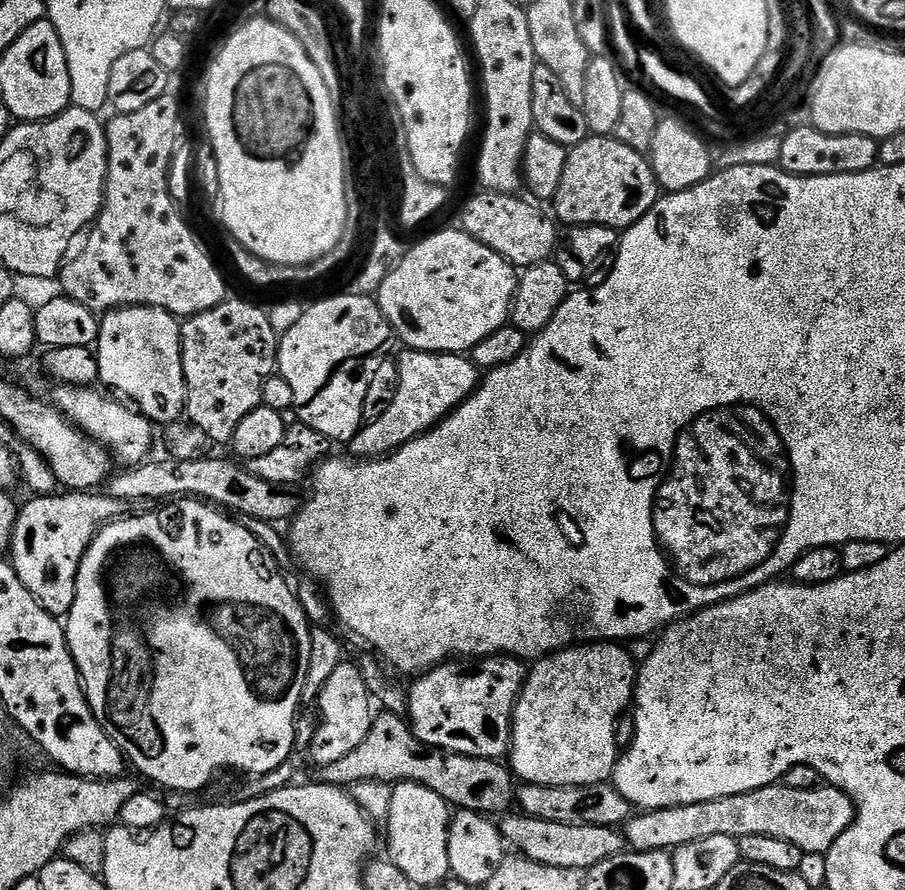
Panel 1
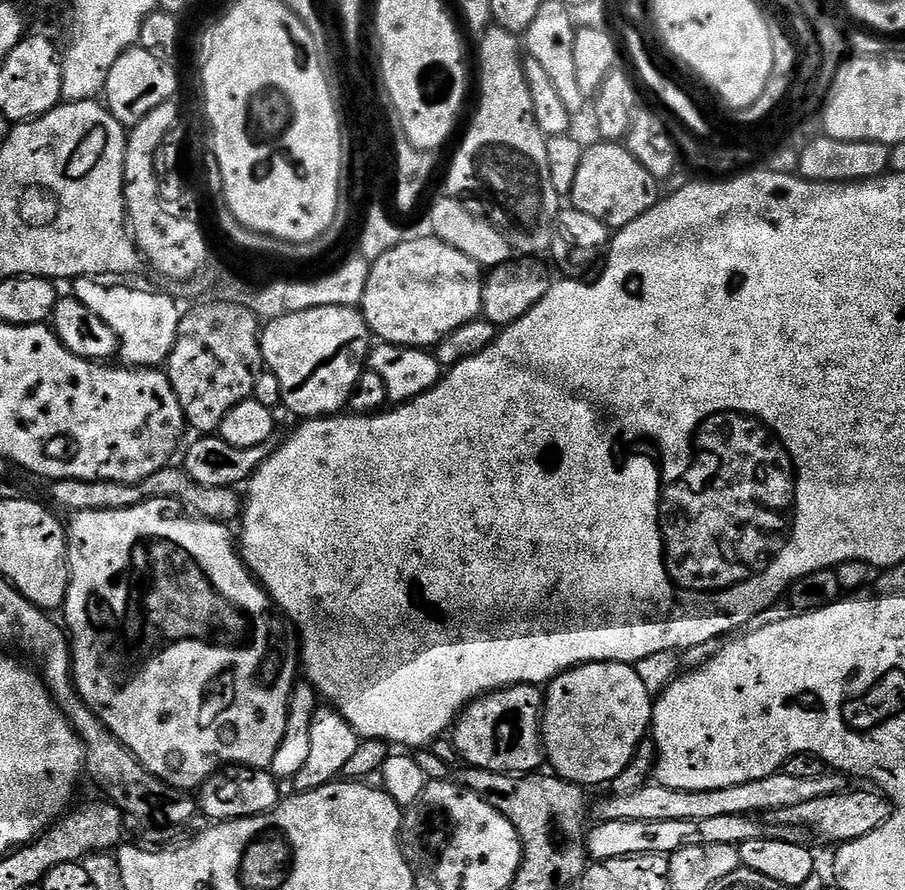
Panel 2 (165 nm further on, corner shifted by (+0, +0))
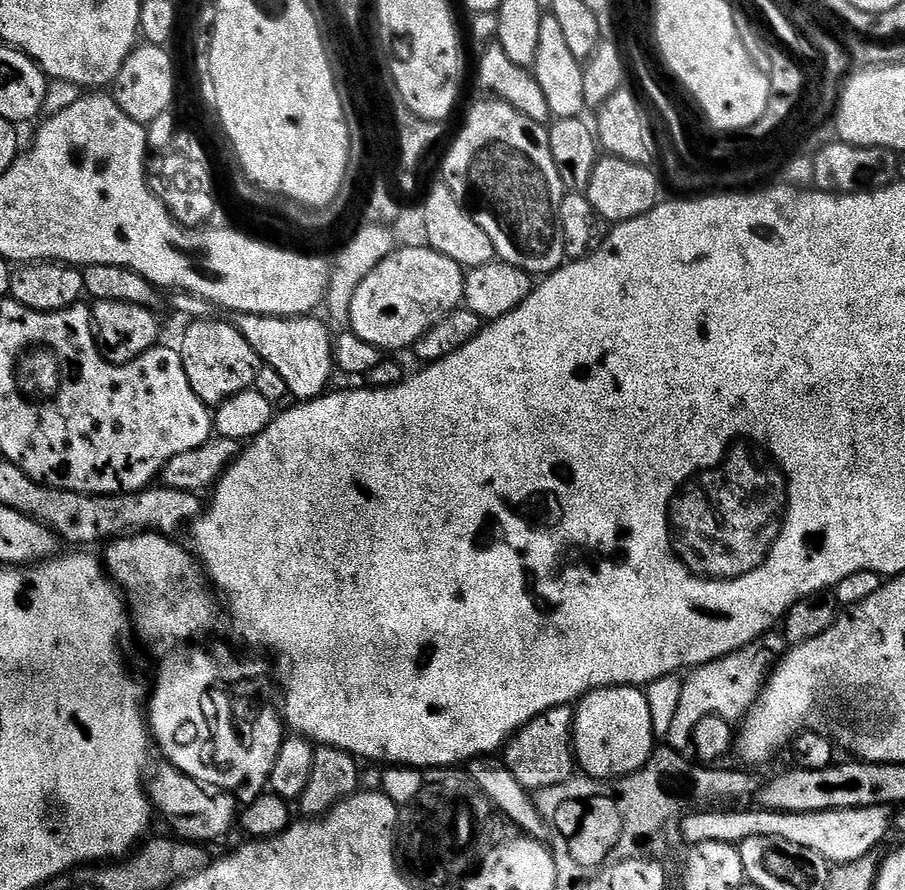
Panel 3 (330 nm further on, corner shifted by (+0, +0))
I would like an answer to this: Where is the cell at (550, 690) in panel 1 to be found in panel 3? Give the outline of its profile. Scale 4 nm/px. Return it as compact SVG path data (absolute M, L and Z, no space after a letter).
M639 687L631 688L599 688L587 692L575 705L576 721L572 727L572 742L576 749L576 763L583 775L597 780L610 780L621 776L629 776L637 772L652 757L654 735L650 716L650 705L645 693Z

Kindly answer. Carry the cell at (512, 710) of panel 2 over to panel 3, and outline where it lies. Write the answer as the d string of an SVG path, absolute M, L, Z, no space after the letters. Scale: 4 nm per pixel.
M569 705L538 714L526 726L522 726L513 734L512 739L502 749L504 765L518 778L523 788L539 790L558 786L562 782L573 779L577 771L576 749L572 742L572 727L576 721L576 713Z

